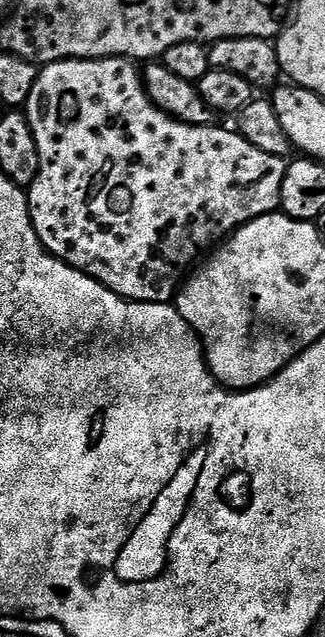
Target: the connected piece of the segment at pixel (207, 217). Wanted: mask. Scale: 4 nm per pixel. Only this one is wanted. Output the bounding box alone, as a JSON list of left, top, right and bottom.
[23,56,286,304]

